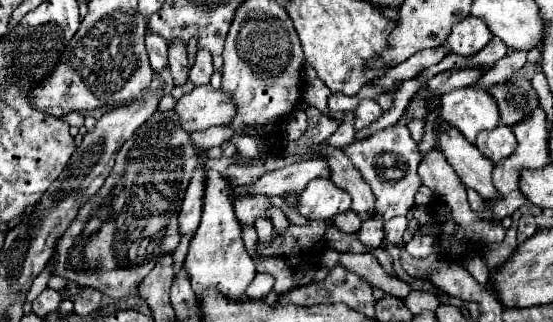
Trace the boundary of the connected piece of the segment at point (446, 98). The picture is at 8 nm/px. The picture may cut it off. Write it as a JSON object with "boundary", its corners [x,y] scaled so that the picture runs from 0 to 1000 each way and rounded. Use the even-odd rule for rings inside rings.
{"boundary":[[[852,267],[797,292],[797,366],[819,385],[848,441],[863,410],[892,404],[906,379],[892,298]]]}

